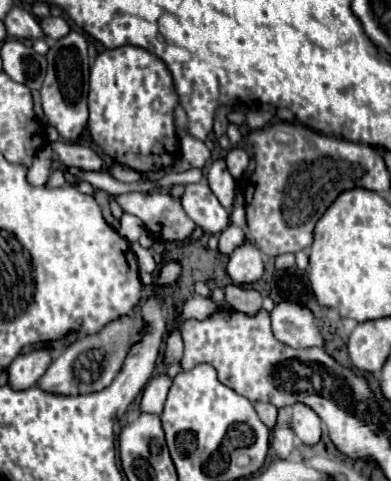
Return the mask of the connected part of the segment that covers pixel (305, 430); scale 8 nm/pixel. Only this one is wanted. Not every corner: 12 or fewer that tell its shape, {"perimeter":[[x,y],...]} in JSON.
{"perimeter":[[306,404],[292,406],[292,430],[318,444],[322,420]]}

